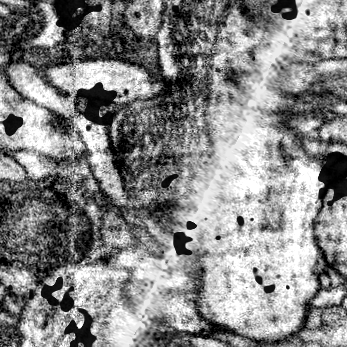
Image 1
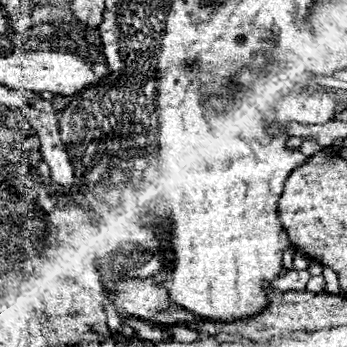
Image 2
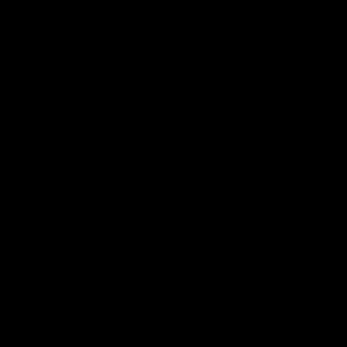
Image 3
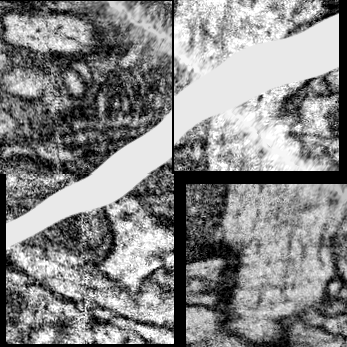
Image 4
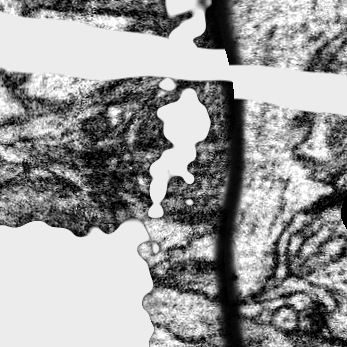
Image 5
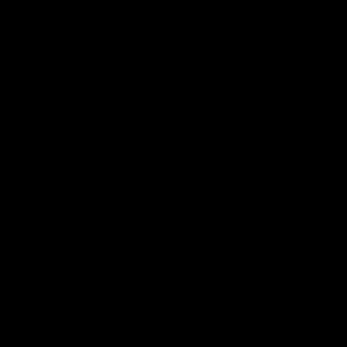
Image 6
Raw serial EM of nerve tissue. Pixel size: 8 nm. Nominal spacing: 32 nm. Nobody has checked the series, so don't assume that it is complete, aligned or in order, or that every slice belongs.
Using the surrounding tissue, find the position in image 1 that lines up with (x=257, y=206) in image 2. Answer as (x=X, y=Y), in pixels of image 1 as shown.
(x=295, y=222)

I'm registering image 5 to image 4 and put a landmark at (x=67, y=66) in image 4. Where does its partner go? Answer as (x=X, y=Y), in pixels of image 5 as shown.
(x=95, y=108)

